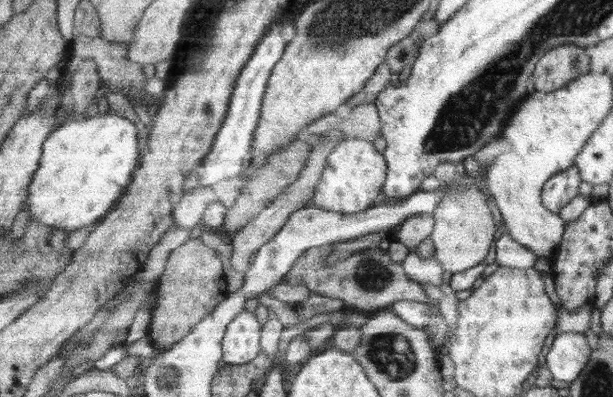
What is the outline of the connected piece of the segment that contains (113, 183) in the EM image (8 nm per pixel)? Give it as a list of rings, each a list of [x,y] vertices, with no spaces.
[[[106,111],[102,115],[75,117],[56,128],[45,141],[41,166],[35,173],[33,183],[29,187],[27,205],[30,218],[35,217],[44,225],[76,231],[82,227],[97,225],[115,204],[125,195],[126,188],[133,180],[133,173],[141,163],[138,149],[138,127],[128,119]]]

